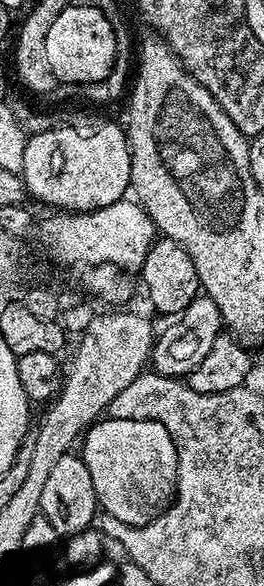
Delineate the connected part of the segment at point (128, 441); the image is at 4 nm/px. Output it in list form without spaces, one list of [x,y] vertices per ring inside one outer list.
[[[107,417],[95,421],[81,438],[81,456],[89,467],[98,508],[126,525],[148,525],[171,504],[179,476],[177,451],[165,427],[156,421]]]

